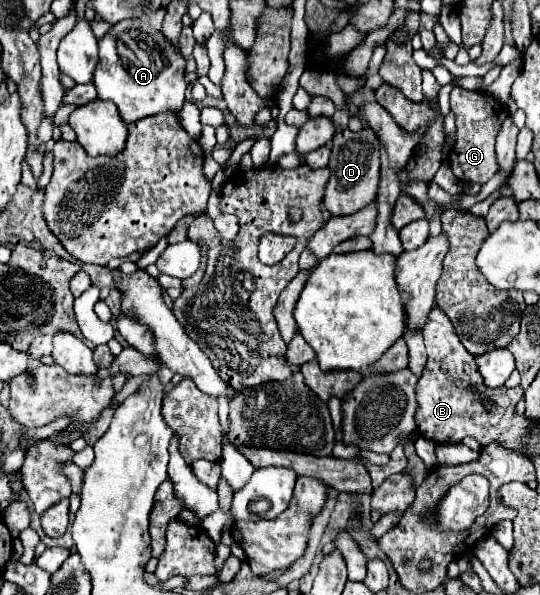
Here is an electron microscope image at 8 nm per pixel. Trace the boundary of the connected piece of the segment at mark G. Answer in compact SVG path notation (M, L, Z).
M455 87L451 91L451 113L457 121L457 141L449 151L449 167L463 183L487 183L497 173L495 137L507 117L507 107L483 91L467 91Z

